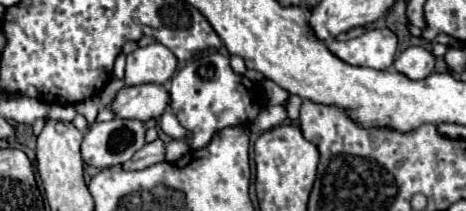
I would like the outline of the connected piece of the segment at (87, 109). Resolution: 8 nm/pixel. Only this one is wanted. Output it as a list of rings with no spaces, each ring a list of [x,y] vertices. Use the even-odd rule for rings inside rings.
[[[89,98],[85,102],[79,102],[75,104],[75,110],[87,118],[87,130],[91,130],[91,126],[95,124],[97,112],[99,112],[99,98]]]

